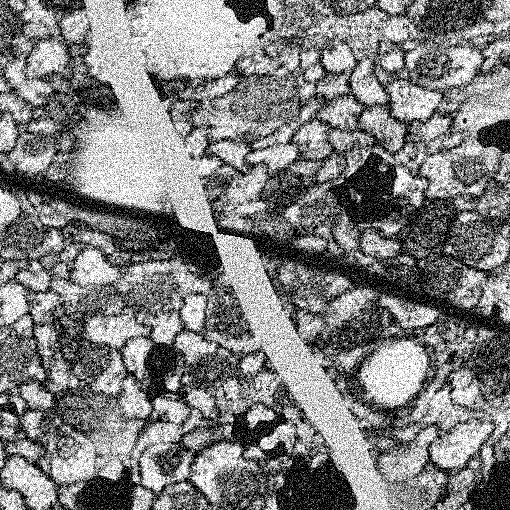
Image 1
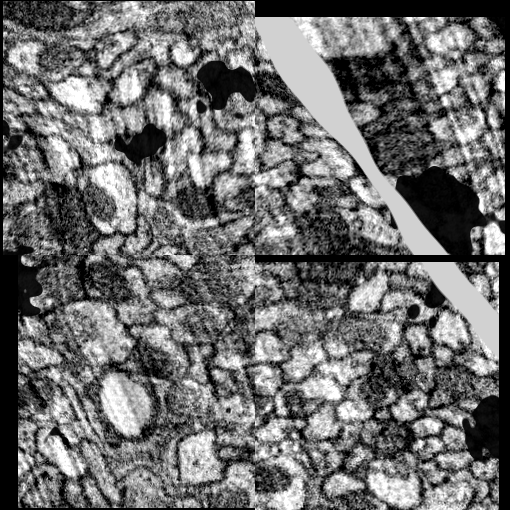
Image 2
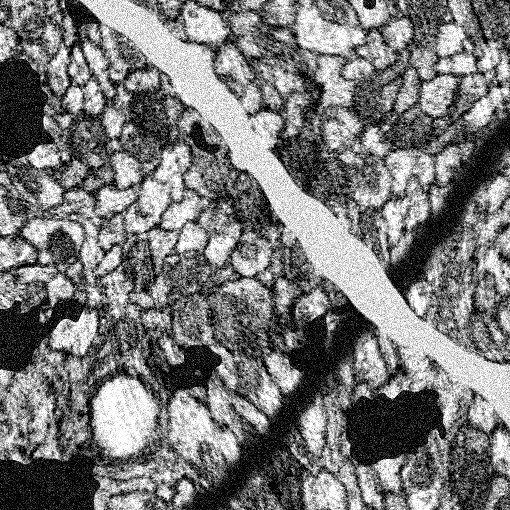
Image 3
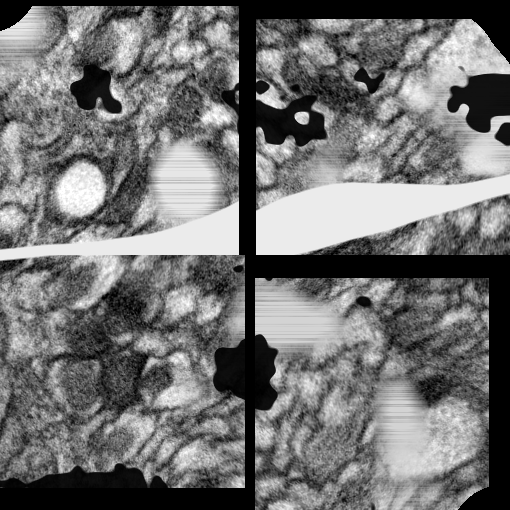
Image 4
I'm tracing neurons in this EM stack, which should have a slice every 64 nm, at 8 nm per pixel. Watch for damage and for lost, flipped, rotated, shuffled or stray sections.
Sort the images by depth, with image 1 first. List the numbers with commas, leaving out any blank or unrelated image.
1, 4, 2, 3

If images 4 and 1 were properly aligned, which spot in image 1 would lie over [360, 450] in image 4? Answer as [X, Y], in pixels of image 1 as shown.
[245, 77]

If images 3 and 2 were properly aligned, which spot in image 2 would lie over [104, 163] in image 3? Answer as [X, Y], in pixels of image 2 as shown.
[360, 427]

